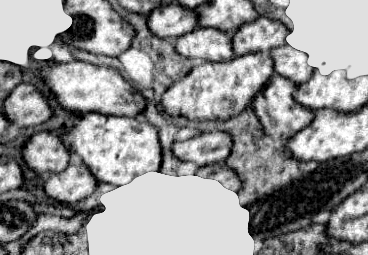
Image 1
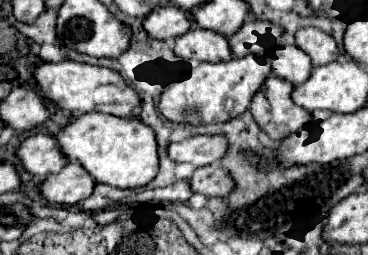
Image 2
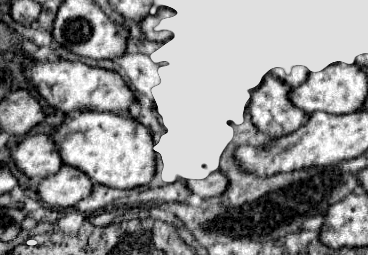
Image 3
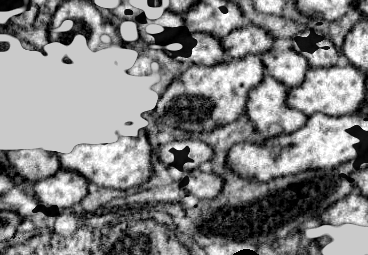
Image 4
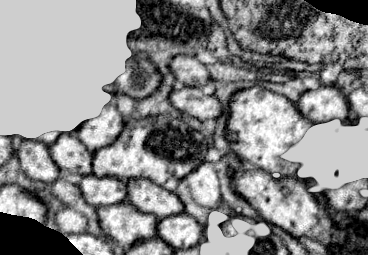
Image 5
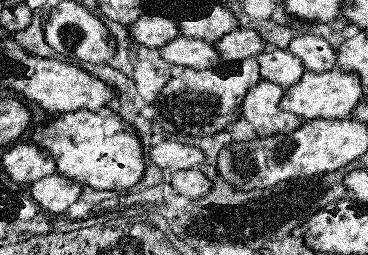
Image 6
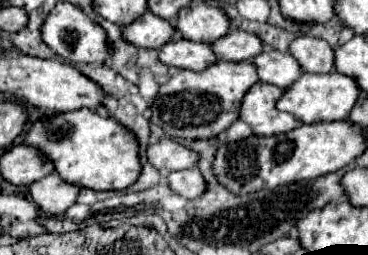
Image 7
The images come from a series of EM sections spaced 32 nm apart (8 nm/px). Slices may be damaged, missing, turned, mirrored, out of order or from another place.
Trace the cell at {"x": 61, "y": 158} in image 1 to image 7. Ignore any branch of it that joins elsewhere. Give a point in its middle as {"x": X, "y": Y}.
{"x": 22, "y": 166}

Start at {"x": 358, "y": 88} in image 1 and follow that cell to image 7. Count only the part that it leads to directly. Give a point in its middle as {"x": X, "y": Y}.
{"x": 315, "y": 98}

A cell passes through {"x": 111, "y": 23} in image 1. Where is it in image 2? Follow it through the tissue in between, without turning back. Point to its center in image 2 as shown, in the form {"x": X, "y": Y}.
{"x": 83, "y": 25}

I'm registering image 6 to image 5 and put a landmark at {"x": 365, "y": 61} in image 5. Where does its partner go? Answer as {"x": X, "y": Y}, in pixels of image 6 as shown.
{"x": 32, "y": 246}

